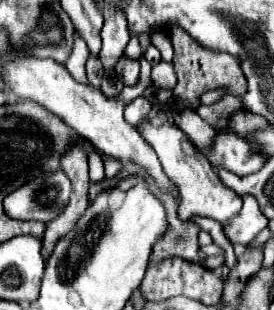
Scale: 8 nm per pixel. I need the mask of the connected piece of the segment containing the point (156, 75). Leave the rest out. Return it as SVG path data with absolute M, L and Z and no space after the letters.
M160 62L160 64L153 66L151 78L157 87L164 89L172 90L177 83L173 64L168 64L168 62Z

